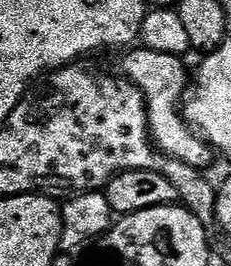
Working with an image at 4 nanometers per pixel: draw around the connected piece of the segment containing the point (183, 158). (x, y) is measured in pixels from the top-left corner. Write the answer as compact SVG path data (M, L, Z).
M132 47L124 57L123 76L142 91L146 111L148 112L148 132L153 142L165 157L173 157L182 163L190 163L190 167L201 171L214 158L214 150L191 125L184 120L182 102L190 88L190 69L184 66L184 57L166 55L162 51L150 51L143 47Z

